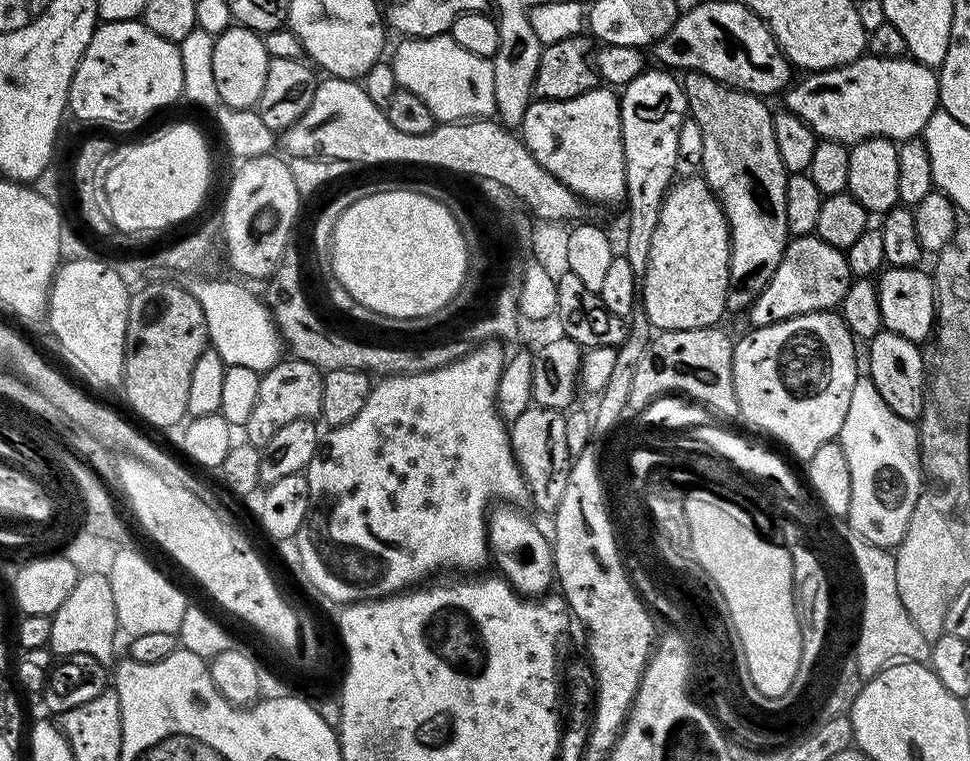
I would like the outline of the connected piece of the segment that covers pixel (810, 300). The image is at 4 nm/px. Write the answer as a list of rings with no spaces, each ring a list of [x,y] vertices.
[[[815,234],[789,239],[782,262],[778,262],[778,270],[774,270],[766,290],[762,290],[762,294],[758,294],[758,298],[746,310],[749,325],[761,328],[777,320],[789,320],[791,316],[839,309],[853,279],[841,249],[830,246]]]

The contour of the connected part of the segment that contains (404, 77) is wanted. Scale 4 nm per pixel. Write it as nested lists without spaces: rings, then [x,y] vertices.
[[[421,36],[400,40],[390,63],[396,75],[397,85],[422,98],[430,106],[433,117],[440,122],[463,122],[488,118],[496,111],[496,103],[490,94],[487,79],[476,80],[476,57],[466,54],[450,38]]]

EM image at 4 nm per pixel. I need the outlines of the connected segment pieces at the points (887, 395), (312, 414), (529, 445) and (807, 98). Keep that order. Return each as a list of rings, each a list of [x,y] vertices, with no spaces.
[[[882,330],[878,335],[867,341],[868,368],[867,375],[872,377],[874,386],[878,386],[878,394],[902,418],[919,421],[924,409],[924,394],[926,391],[926,356],[921,345],[914,340],[902,338],[902,334],[894,334]]]
[[[281,358],[278,363],[260,377],[258,398],[254,401],[254,410],[250,410],[250,418],[242,426],[247,443],[263,446],[287,426],[289,422],[312,420],[319,417],[322,410],[322,386],[324,372],[310,362],[295,358]]]
[[[539,406],[522,410],[522,414],[518,414],[518,418],[511,421],[510,435],[512,437],[512,452],[516,456],[516,461],[520,467],[520,472],[524,475],[524,480],[528,484],[528,494],[531,503],[536,503],[547,514],[554,513],[562,500],[562,494],[565,493],[566,482],[570,475],[574,457],[567,448],[565,413]]]
[[[865,54],[853,64],[825,68],[822,72],[812,72],[805,76],[808,76],[805,80],[797,79],[783,93],[783,107],[798,114],[798,118],[802,118],[802,122],[806,122],[806,126],[810,126],[810,130],[814,130],[820,140],[837,140],[839,144],[849,146],[860,140],[868,140],[871,136],[884,136],[887,140],[897,142],[917,139],[940,102],[937,73],[911,58],[878,58]]]

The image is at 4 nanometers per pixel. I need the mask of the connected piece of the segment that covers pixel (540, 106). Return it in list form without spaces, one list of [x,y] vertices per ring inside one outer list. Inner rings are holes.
[[[597,86],[569,100],[533,99],[518,132],[533,158],[581,201],[620,204],[625,199],[620,96],[611,87]]]

